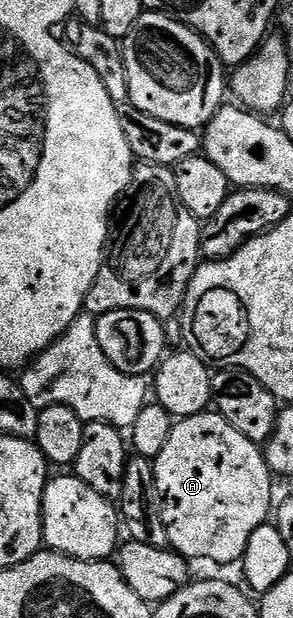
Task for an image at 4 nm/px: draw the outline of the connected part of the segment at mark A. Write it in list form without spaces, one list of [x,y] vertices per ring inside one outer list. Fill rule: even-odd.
[[[205,412],[179,419],[173,425],[170,440],[166,440],[166,448],[158,452],[154,465],[157,483],[168,489],[159,499],[168,546],[189,560],[205,558],[208,562],[239,563],[246,552],[246,544],[250,544],[250,536],[269,521],[274,510],[274,475],[264,458],[263,449],[242,436],[242,432],[238,432],[238,428],[234,428],[234,424],[227,422],[221,414]]]

